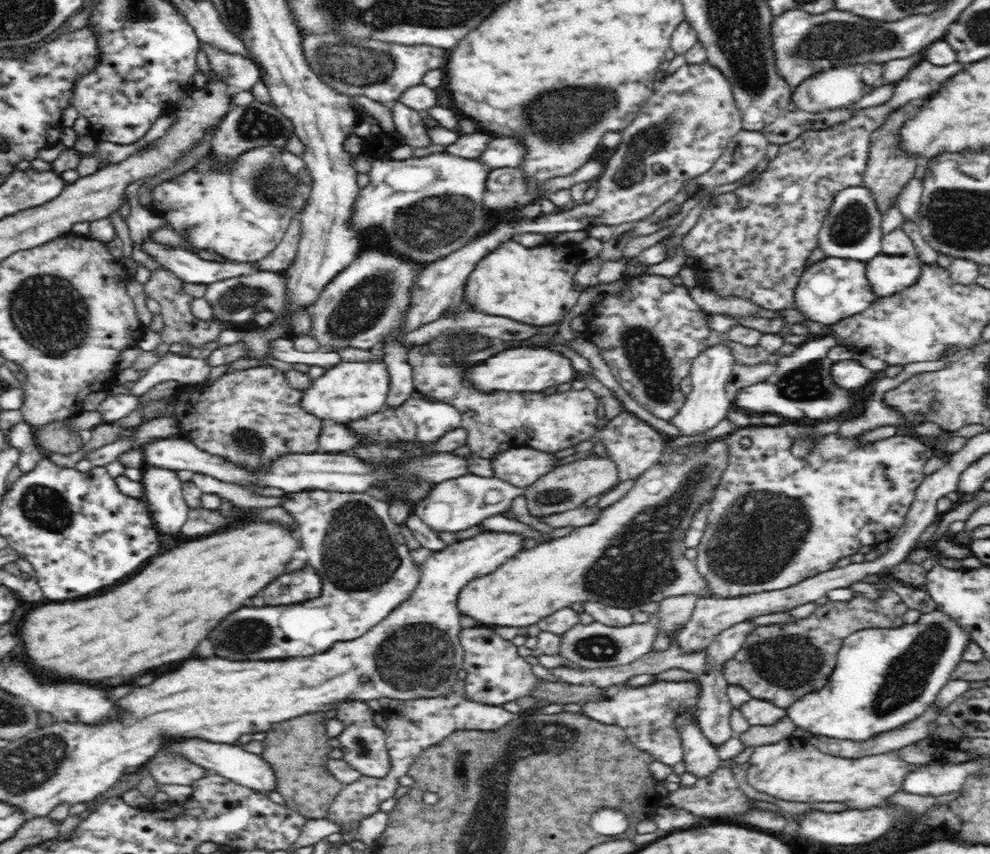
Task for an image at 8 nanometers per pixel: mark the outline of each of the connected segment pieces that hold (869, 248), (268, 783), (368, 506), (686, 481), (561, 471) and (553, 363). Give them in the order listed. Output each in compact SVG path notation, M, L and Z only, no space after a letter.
M848 187L840 190L833 198L824 218L822 228L818 230L816 248L825 257L866 261L881 253L882 232L880 231L882 213L878 211L876 201L872 199L870 190L864 187Z
M192 738L192 740L182 740L182 742L170 744L168 752L178 752L178 754L182 754L187 760L200 765L208 772L224 776L225 779L230 779L236 784L251 788L255 792L263 793L267 797L269 793L276 792L277 778L268 761L264 760L261 755L247 752L239 745L212 744L212 742L204 742L204 740Z
M325 489L305 490L304 492L287 493L286 502L282 504L282 508L286 508L294 520L300 526L300 534L304 536L304 552L306 552L306 562L310 566L314 566L318 570L318 574L322 576L324 582L324 590L316 600L308 600L304 604L292 604L292 606L262 606L262 608L240 608L240 612L232 612L232 616L228 616L228 620L220 622L214 630L212 636L208 636L208 640L214 644L214 654L216 656L224 656L228 660L279 660L282 658L298 658L298 656L312 656L316 652L326 652L328 648L333 648L337 642L354 640L368 632L373 626L376 626L381 620L384 620L390 612L394 611L404 600L410 599L412 592L415 592L421 578L422 568L416 566L410 560L408 548L405 545L398 544L399 526L396 525L388 513L388 501L378 500L366 492L328 492Z
M724 437L714 438L712 442L706 444L706 448L702 448L700 452L692 454L690 458L686 460L679 460L673 458L667 462L656 462L652 464L647 471L642 472L633 479L633 486L624 494L619 500L613 504L602 508L599 512L599 516L596 518L596 521L593 524L588 524L584 527L574 527L574 529L566 536L556 538L556 540L545 541L540 543L530 550L524 550L524 552L519 553L517 556L512 556L512 559L509 559L507 563L499 566L492 576L484 576L484 578L478 578L472 580L468 586L464 586L464 590L460 592L460 600L458 600L458 608L462 614L466 616L472 616L474 620L482 622L482 624L494 624L494 626L511 626L511 627L520 627L530 626L554 612L558 612L556 608L566 608L570 607L571 604L578 604L578 602L599 602L606 604L608 606L620 607L625 609L635 610L640 604L650 604L650 602L660 602L668 597L678 597L682 595L696 595L698 598L705 597L708 595L707 585L704 580L701 579L700 574L696 571L696 565L691 560L688 560L684 556L684 552L687 550L684 546L683 539L685 538L688 528L696 514L700 512L700 509L704 508L710 500L713 498L715 493L715 488L720 482L722 473L726 470L729 459L729 447L725 444Z
M593 452L540 476L534 484L524 489L524 504L527 504L528 512L534 517L551 516L578 508L588 498L604 495L620 482L617 464L607 454L600 456Z
M542 347L506 348L470 369L470 383L482 393L542 392L546 388L560 386L577 377L571 360L553 349Z

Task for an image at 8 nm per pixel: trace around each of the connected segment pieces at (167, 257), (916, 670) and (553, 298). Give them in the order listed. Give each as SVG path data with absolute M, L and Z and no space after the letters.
M150 238L143 242L143 249L157 260L162 268L172 271L183 282L208 285L219 280L248 276L262 271L254 262L204 260L196 253L184 249L170 249Z
M939 610L920 615L919 620L913 624L906 623L891 629L867 628L850 636L843 636L842 639L837 664L831 672L828 684L816 692L800 697L800 700L786 710L790 720L811 736L822 735L830 739L857 742L866 742L880 732L903 727L924 714L935 702L944 684L953 678L954 670L963 662L963 653L971 642L970 630L964 629L958 621Z
M510 239L496 252L489 252L480 262L474 266L474 270L468 275L462 290L462 299L470 302L471 308L492 316L504 316L516 322L531 324L532 326L550 326L564 318L566 312L570 312L580 296L580 286L574 284L574 274L578 270L578 246L544 246L524 248L520 243Z

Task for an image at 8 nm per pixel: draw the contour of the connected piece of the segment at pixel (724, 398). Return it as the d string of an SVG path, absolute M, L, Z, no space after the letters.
M720 338L716 344L708 346L696 356L691 364L690 378L692 379L692 391L685 398L682 408L669 420L674 426L680 428L682 436L700 434L704 430L714 428L720 420L724 420L730 406L734 406L735 396L726 393L725 384L733 366L737 360L731 353L731 349L725 344L725 339Z

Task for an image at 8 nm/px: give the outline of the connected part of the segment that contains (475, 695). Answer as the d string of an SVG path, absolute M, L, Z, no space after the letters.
M464 628L459 641L464 652L463 669L467 673L464 692L473 701L500 706L538 690L540 679L532 673L530 664L518 655L512 641L500 638L492 628Z

